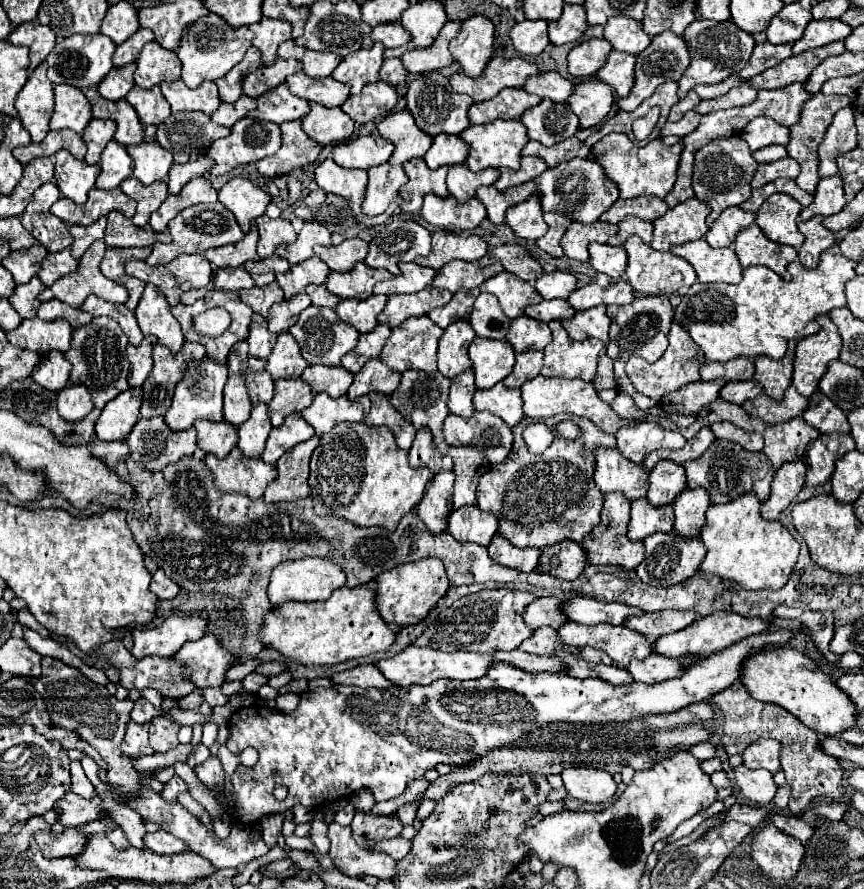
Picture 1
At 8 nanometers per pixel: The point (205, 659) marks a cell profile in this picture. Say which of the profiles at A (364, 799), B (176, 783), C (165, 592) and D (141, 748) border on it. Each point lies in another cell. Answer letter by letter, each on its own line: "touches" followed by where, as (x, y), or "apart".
A: apart
B: apart
C: apart
D: apart

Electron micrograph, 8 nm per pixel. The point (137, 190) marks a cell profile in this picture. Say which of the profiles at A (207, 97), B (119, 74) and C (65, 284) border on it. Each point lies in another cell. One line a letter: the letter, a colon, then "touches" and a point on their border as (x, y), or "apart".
A: apart
B: apart
C: apart

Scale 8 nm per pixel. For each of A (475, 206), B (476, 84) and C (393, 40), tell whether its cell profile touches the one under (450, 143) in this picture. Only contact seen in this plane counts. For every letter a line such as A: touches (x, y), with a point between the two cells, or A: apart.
A: apart
B: apart
C: apart

